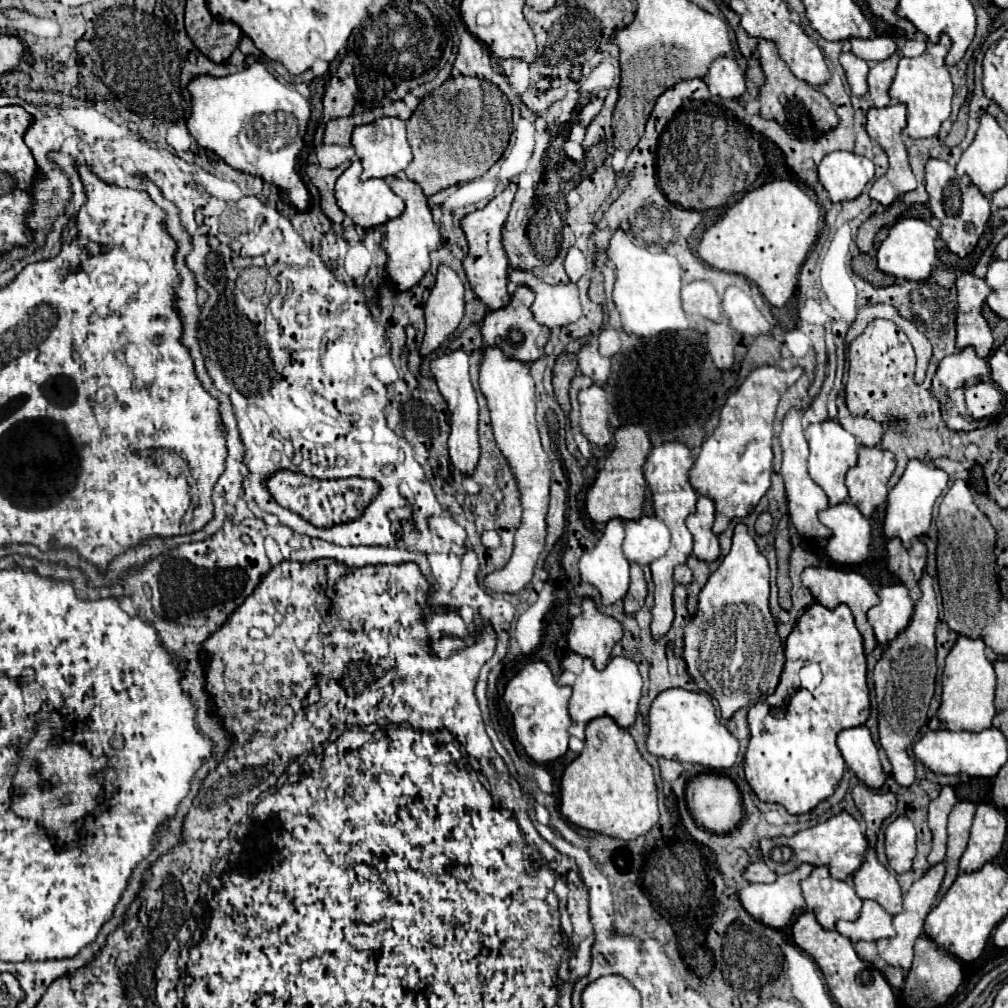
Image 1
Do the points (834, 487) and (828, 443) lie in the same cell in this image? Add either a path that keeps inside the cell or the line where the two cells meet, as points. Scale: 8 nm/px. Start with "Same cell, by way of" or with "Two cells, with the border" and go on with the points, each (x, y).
Same cell, by way of (823, 463)

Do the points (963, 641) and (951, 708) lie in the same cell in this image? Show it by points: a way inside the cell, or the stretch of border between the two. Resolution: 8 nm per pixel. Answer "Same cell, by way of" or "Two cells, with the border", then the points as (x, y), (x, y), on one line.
Same cell, by way of (962, 675)

